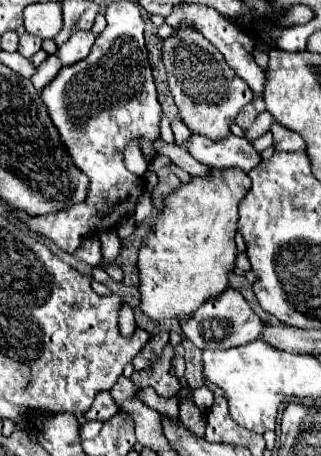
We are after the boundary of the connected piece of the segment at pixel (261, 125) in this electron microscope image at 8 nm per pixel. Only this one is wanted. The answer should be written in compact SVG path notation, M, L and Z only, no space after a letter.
M267 111L259 113L257 119L253 121L253 125L251 125L249 129L245 129L245 139L247 139L247 141L255 141L255 139L261 137L265 131L269 131L269 127L271 127L273 121L275 121L273 115L269 115Z

